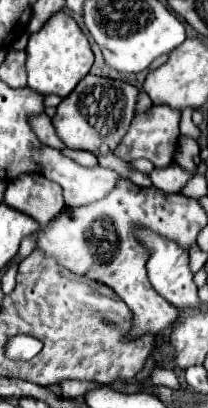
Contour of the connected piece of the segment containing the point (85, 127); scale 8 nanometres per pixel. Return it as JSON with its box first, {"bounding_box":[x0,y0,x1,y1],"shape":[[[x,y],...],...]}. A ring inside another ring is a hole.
{"bounding_box":[55,74,139,154],"shape":[[[87,74],[79,82],[79,86],[57,106],[55,114],[57,136],[65,142],[67,148],[87,150],[91,154],[113,152],[119,146],[121,138],[127,134],[129,124],[135,116],[137,94],[139,90],[127,82]]]}

